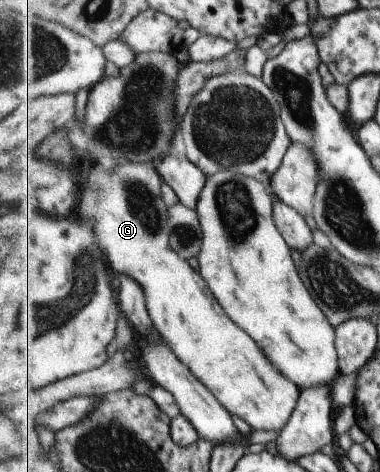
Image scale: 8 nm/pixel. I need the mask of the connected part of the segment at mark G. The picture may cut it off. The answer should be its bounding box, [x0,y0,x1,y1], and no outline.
[79,160,303,430]

